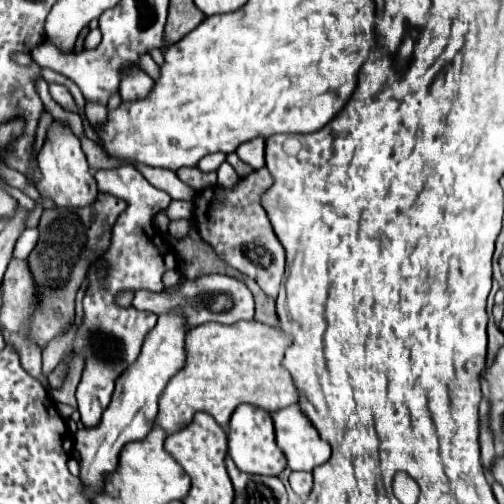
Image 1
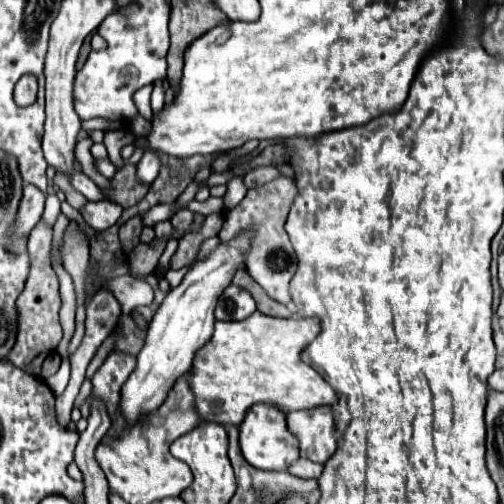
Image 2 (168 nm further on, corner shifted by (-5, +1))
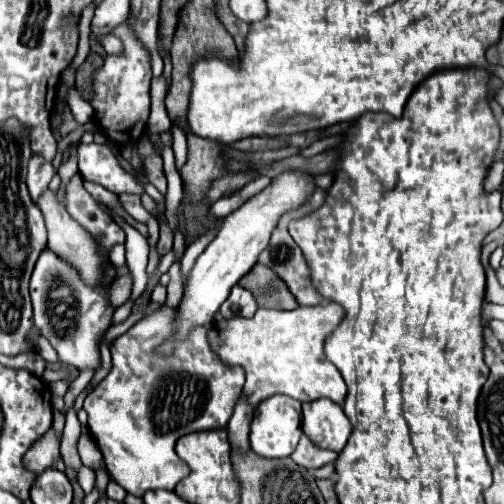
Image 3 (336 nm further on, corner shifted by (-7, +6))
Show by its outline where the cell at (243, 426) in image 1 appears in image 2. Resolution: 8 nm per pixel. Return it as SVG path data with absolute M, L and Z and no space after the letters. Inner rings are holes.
M271 403L253 405L253 409L249 409L249 415L239 425L239 429L241 429L241 451L243 451L243 457L251 465L255 465L257 469L285 471L293 461L299 459L299 441L287 429L285 411L281 411L277 405L271 405Z

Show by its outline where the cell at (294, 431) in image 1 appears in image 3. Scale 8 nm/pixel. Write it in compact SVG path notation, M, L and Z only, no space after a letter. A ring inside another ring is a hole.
M321 398L303 404L303 432L317 448L341 452L351 436L351 422L339 404Z

